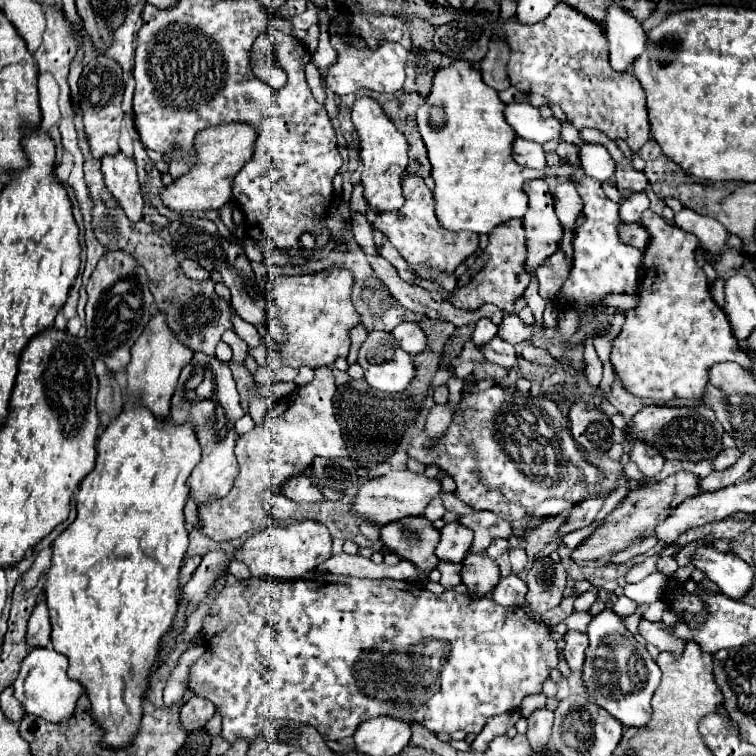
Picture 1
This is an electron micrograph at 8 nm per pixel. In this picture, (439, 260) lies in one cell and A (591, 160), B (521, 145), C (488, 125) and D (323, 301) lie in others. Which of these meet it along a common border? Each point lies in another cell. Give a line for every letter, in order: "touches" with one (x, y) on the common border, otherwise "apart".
A: apart
B: apart
C: touches (446, 227)
D: apart

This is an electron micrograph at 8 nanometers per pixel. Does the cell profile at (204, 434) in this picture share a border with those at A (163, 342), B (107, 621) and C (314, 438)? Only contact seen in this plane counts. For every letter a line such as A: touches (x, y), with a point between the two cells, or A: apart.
A: touches (170, 402)
B: touches (199, 446)
C: touches (234, 478)

